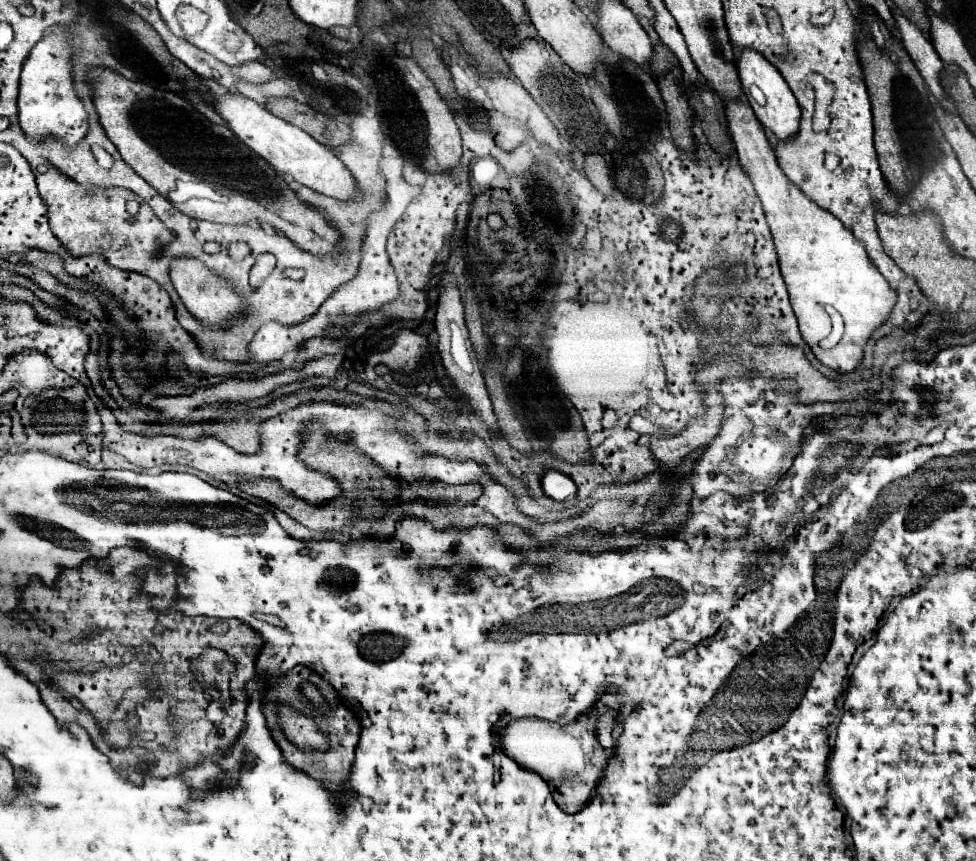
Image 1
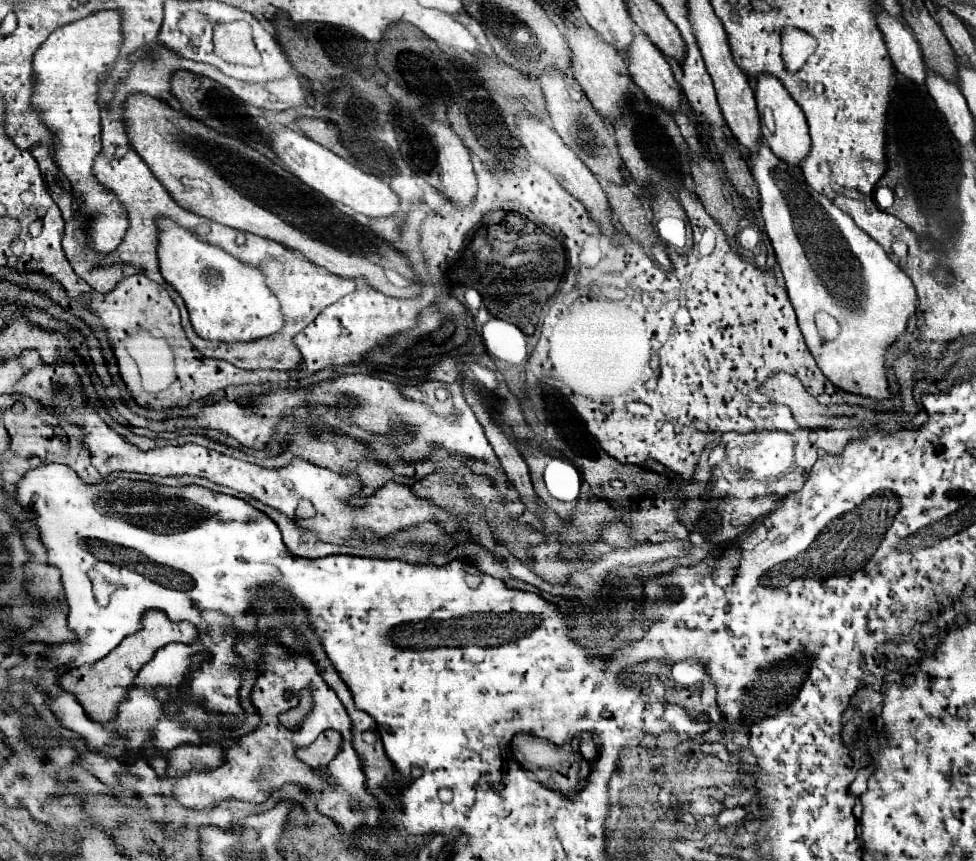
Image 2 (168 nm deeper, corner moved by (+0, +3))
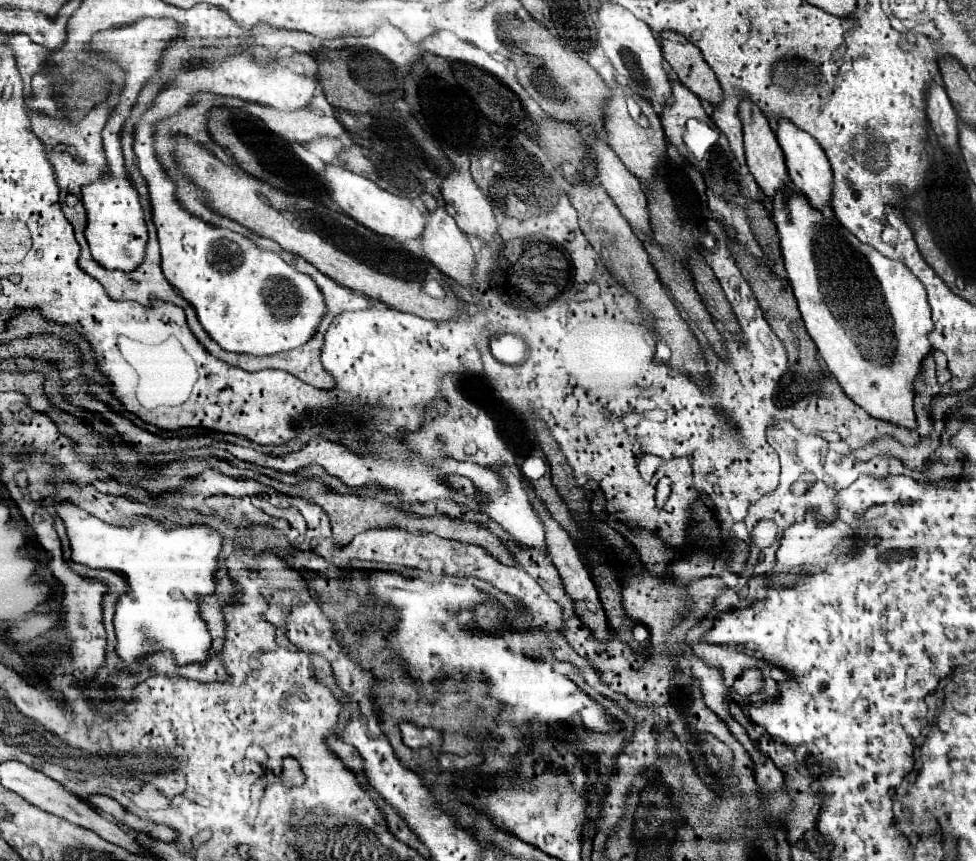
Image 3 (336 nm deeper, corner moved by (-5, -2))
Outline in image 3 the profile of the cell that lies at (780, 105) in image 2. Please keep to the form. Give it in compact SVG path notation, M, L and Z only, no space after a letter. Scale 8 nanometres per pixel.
M779 118L777 120L775 136L777 136L777 142L779 142L783 154L785 154L787 174L793 180L795 190L805 194L807 200L819 210L829 206L829 198L831 198L831 168L829 168L829 160L827 160L823 148L819 146L819 142L809 132L801 130L799 126L795 126L789 118Z

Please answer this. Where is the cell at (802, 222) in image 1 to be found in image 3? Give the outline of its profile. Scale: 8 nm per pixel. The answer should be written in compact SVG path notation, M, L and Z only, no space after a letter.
M777 190L775 196L773 196L773 220L775 220L775 226L777 226L777 232L779 232L779 238L781 238L781 256L783 256L783 262L785 262L785 270L787 270L787 278L791 282L791 288L793 288L793 294L795 294L795 300L799 304L799 312L803 316L803 322L805 322L805 328L809 332L809 336L813 338L815 346L817 346L817 352L819 356L823 358L827 370L831 372L831 376L839 382L839 386L843 388L843 392L857 404L861 406L867 414L871 414L873 418L881 418L881 420L889 420L893 424L899 424L899 426L905 426L905 428L913 428L915 424L915 412L913 412L913 380L921 368L921 362L923 358L931 352L931 344L927 340L927 334L933 330L933 322L931 322L931 308L927 304L927 292L925 292L925 286L917 280L917 276L913 276L913 272L901 264L899 260L889 260L885 258L881 252L877 252L873 246L869 244L863 244L857 236L849 234L845 230L845 226L841 222L827 222L823 212L813 208L809 204L809 200L801 194L801 192L791 192L791 196L783 194L783 190Z

